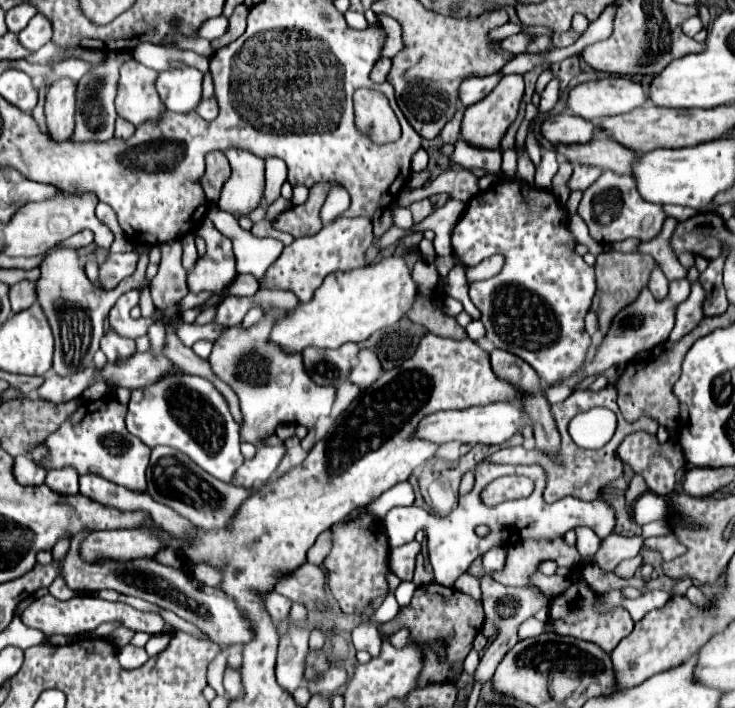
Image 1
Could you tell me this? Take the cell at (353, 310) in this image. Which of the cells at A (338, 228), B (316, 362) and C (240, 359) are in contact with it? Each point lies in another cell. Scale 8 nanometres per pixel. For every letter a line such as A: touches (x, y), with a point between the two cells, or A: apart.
A: touches (326, 276)
B: touches (330, 348)
C: touches (279, 343)

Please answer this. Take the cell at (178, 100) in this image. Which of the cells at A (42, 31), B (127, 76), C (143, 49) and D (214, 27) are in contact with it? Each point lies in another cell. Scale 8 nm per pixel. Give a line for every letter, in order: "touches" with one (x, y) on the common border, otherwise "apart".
A: apart
B: touches (157, 92)
C: touches (168, 64)
D: apart

